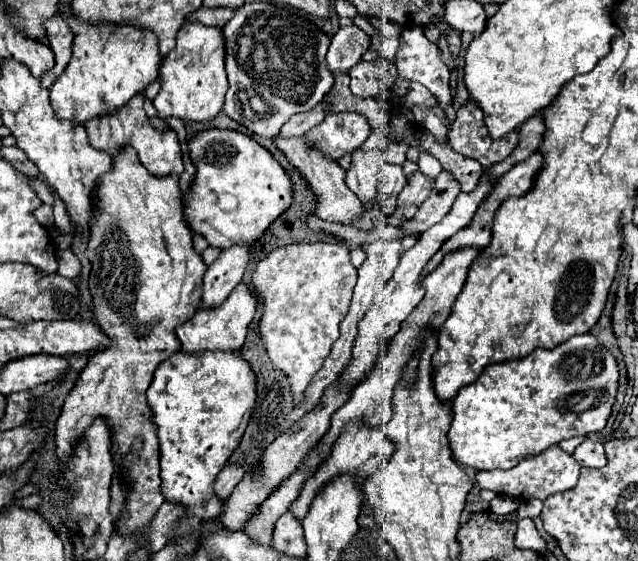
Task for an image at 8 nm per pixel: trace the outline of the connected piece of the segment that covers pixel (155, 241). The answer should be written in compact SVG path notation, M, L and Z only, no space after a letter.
M122 147L112 161L112 169L98 179L94 193L94 215L90 219L90 243L86 249L86 257L92 263L88 287L94 299L94 317L102 331L110 335L112 347L98 351L88 359L86 369L80 373L80 379L68 393L62 415L56 421L56 453L58 459L66 463L92 421L98 417L106 419L112 437L110 451L112 455L118 455L118 463L122 463L122 475L130 479L126 515L122 515L122 523L118 523L116 527L118 533L144 531L150 525L150 519L156 515L158 507L164 503L164 497L160 493L158 437L156 425L152 421L154 415L146 401L146 389L152 383L156 367L172 353L180 351L174 329L186 323L186 319L190 319L198 311L202 277L208 267L192 249L192 231L184 221L182 191L178 187L178 179L178 175L150 175L142 167L136 151L132 147Z

